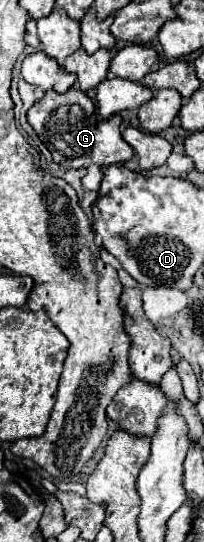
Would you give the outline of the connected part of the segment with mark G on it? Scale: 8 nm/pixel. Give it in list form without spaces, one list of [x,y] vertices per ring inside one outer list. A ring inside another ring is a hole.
[[[71,87],[67,93],[59,95],[57,91],[47,91],[43,99],[39,99],[29,111],[27,121],[35,129],[37,137],[51,151],[53,161],[67,169],[81,169],[89,165],[113,165],[125,163],[133,157],[133,147],[121,135],[121,117],[113,115],[109,119],[101,119],[93,101],[81,89]]]

